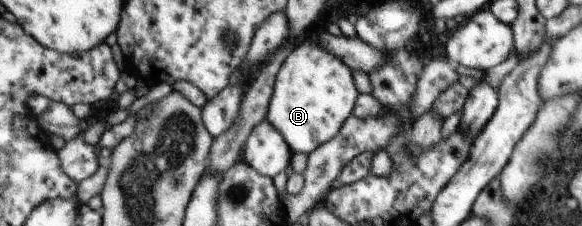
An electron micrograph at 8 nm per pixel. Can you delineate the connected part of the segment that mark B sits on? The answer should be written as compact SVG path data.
M306 39L281 64L266 118L282 132L292 153L307 155L338 134L358 98L353 70L342 58L314 42Z

